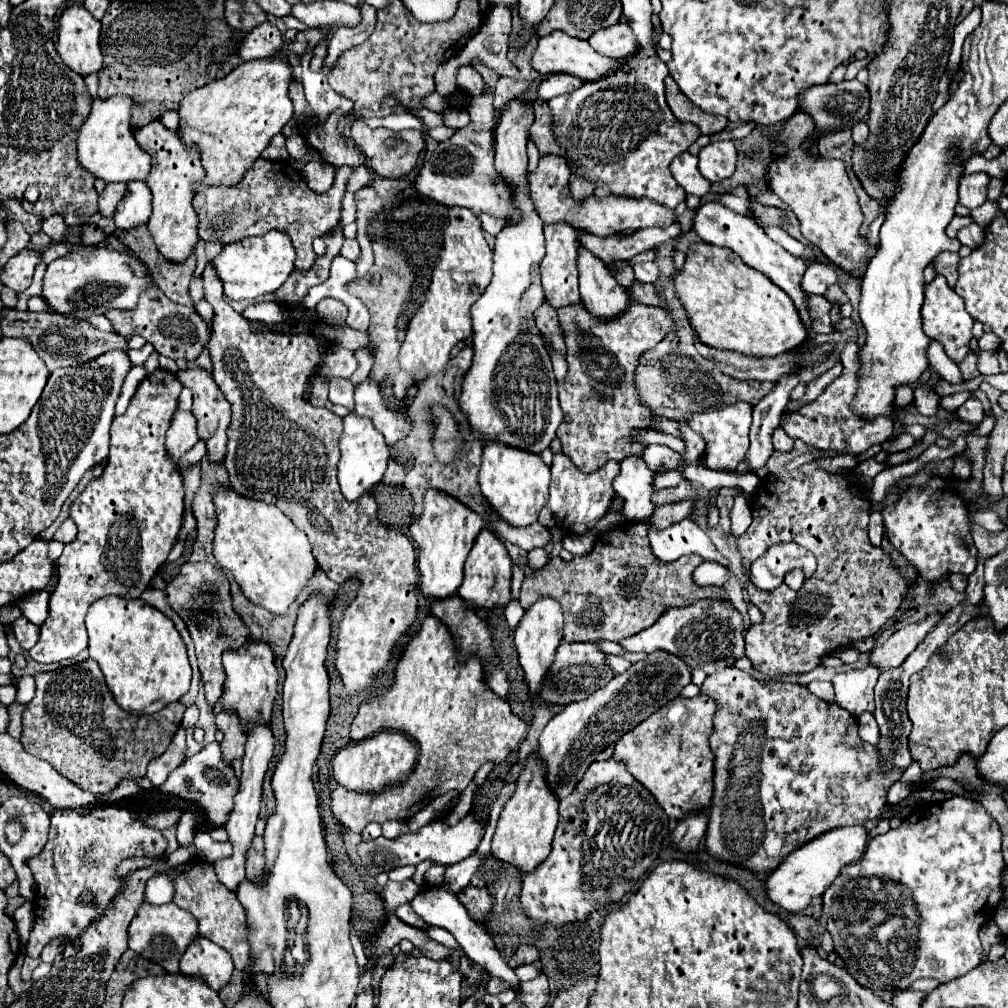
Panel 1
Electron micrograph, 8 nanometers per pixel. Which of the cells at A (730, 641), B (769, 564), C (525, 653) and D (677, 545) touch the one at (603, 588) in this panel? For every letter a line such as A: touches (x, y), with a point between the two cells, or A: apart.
A: touches (675, 607)
B: apart
C: touches (560, 607)
D: touches (665, 561)

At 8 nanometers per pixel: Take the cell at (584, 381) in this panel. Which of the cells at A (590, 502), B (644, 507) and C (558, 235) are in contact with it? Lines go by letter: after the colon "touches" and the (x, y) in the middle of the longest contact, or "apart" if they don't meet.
A: touches (585, 471)
B: touches (629, 457)
C: touches (569, 305)

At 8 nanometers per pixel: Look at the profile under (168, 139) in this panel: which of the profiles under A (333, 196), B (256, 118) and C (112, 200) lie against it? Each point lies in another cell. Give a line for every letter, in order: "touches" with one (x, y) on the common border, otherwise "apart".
A: touches (196, 216)
B: touches (199, 158)
C: apart

